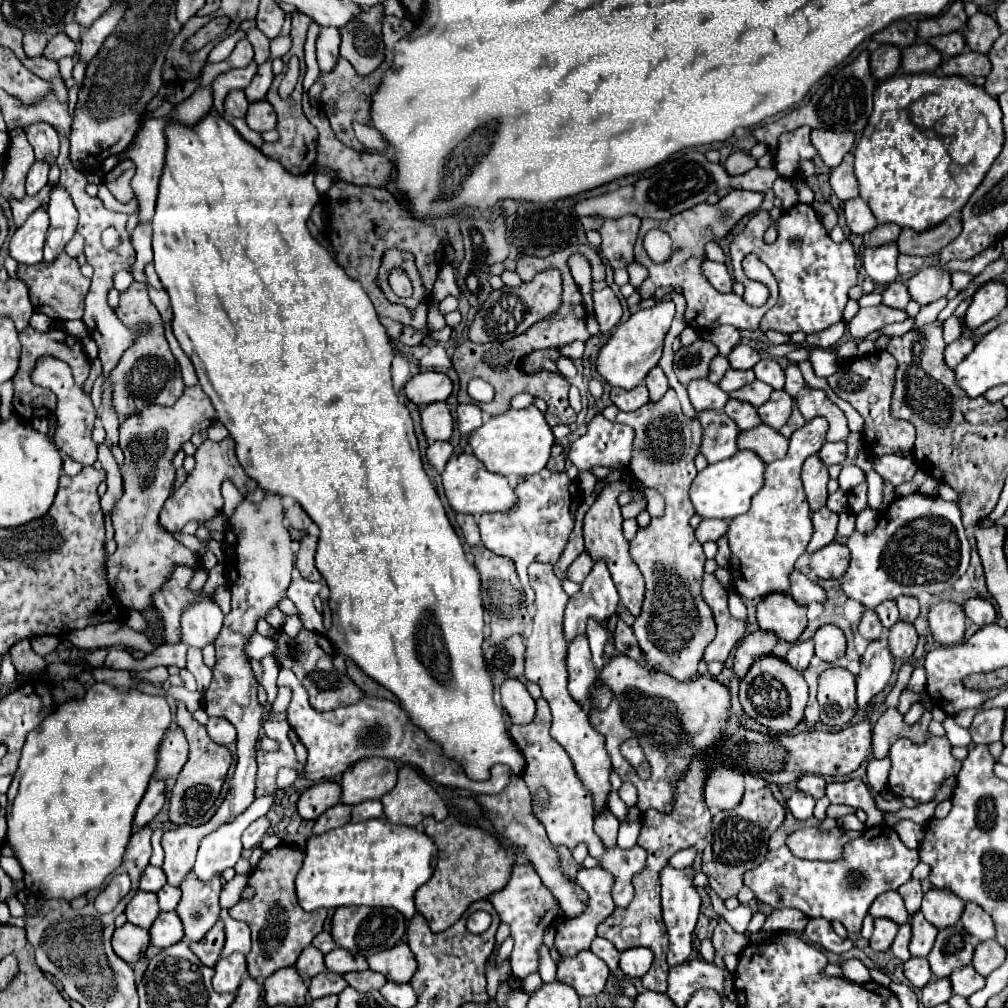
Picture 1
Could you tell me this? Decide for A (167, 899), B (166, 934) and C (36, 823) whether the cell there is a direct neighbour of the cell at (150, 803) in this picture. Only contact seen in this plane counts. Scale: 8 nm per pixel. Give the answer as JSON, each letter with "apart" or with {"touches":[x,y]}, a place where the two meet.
{"A":"apart","B":"apart","C":{"touches":[140,801]}}

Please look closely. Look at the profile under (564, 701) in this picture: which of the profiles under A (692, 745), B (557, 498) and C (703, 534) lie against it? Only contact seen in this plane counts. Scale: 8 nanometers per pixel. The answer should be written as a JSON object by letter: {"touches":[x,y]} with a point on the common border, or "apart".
{"A":{"touches":[602,736]},"B":{"touches":[540,562]},"C":"apart"}

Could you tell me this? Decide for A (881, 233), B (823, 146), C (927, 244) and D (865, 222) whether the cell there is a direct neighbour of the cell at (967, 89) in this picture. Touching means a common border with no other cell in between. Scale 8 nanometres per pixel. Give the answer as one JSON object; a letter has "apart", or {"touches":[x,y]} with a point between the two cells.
{"A":{"touches":[892,223]},"B":{"touches":[854,143]},"C":{"touches":[931,227]},"D":{"touches":[869,209]}}

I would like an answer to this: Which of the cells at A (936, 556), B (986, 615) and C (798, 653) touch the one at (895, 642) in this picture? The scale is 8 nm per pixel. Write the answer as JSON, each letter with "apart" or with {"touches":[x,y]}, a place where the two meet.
{"A":"apart","B":"apart","C":"apart"}

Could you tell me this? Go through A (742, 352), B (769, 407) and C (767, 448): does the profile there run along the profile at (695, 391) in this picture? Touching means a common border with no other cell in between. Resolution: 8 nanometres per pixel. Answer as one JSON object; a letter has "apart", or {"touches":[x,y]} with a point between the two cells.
{"A":"apart","B":"apart","C":"apart"}

